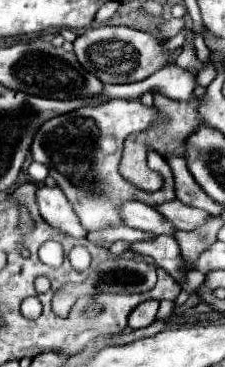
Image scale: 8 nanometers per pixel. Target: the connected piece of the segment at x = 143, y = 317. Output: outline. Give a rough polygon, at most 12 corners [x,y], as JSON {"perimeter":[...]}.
{"perimeter":[[142,302],[132,310],[132,330],[150,326],[156,320],[158,302]]}

